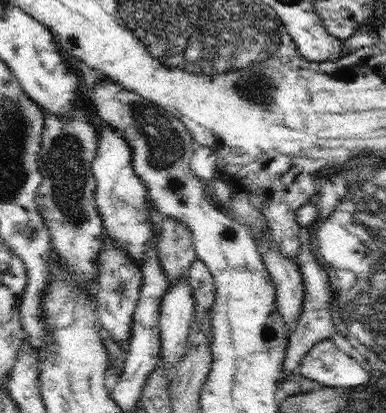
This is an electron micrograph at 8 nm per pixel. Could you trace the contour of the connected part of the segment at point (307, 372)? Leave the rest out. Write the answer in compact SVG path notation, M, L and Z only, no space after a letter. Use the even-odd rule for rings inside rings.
M329 338L318 341L300 363L296 375L322 386L352 388L368 383L370 369L341 351Z

